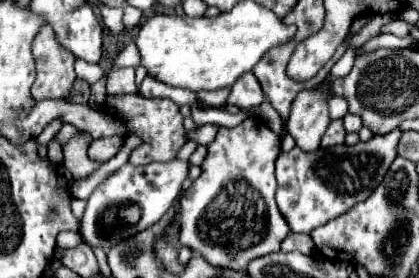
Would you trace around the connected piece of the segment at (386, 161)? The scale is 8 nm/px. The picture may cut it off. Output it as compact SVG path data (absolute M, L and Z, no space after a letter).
M394 129L386 135L374 135L370 141L360 141L352 147L332 145L318 147L310 153L294 147L288 153L280 153L276 159L276 199L290 231L310 233L340 213L346 213L352 205L368 199L372 189L380 185L390 163L396 159L396 139L400 139L400 129Z

